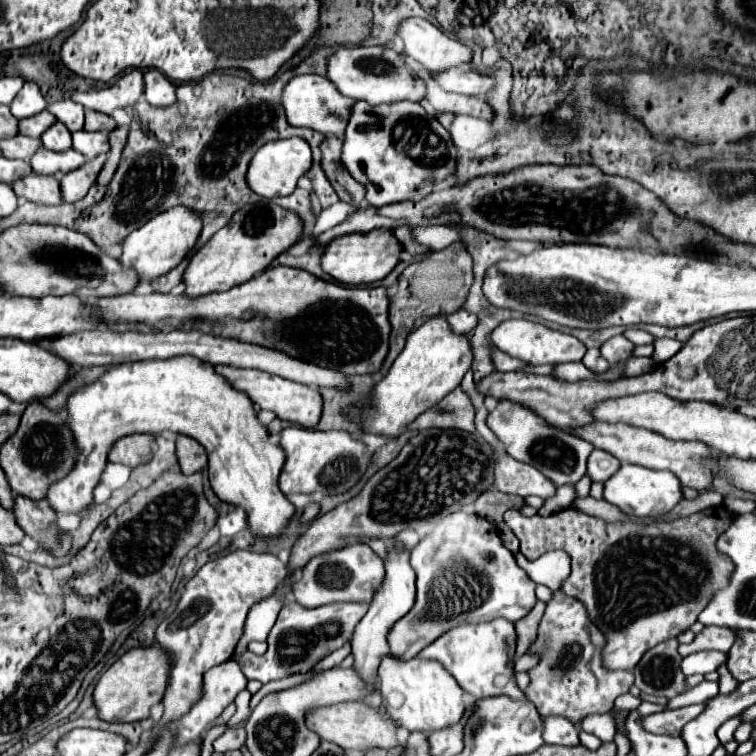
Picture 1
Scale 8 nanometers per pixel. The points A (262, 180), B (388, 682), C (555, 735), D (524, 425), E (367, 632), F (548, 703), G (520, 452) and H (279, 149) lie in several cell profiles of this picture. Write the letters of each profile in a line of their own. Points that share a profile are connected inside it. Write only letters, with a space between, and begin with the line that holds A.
A H
B
C
D G
E
F

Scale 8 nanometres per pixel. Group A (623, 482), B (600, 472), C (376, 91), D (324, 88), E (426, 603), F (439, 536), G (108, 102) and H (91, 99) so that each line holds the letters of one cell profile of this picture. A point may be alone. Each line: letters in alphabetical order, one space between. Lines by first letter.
A
B
C
D
E F
G H

